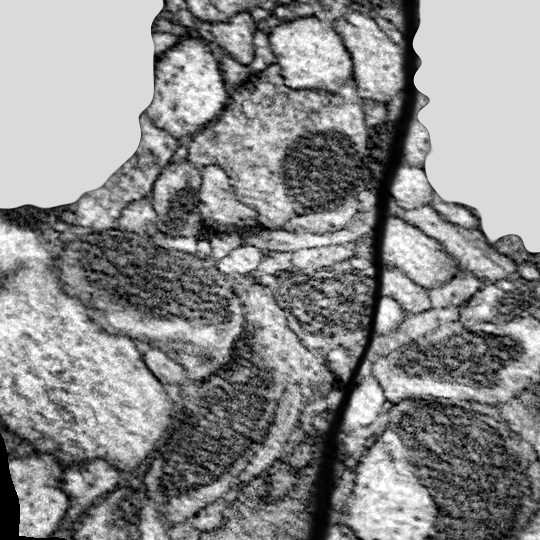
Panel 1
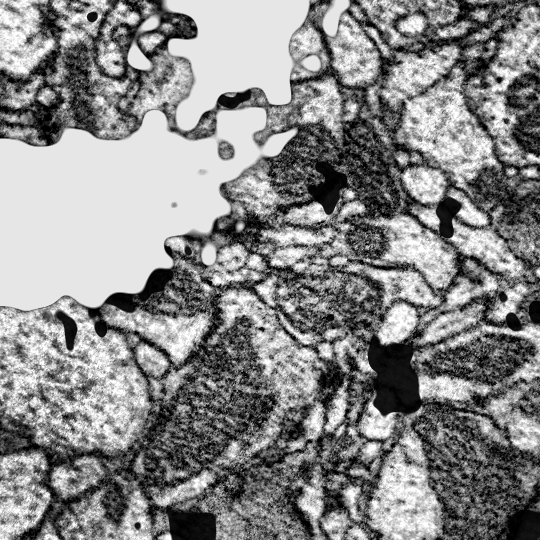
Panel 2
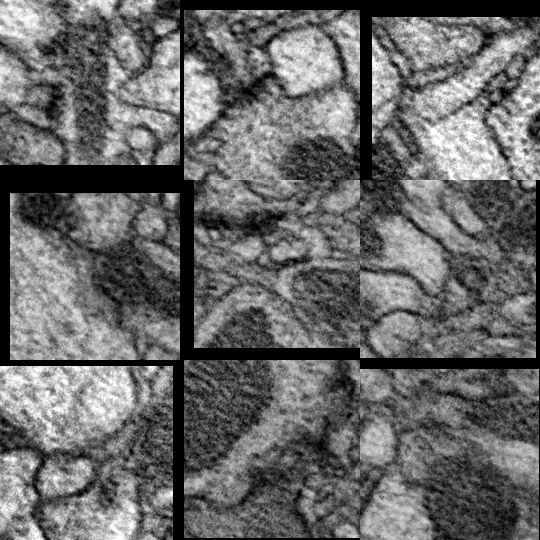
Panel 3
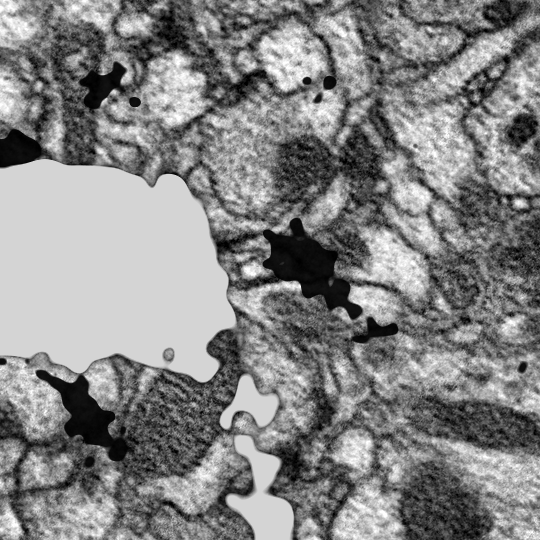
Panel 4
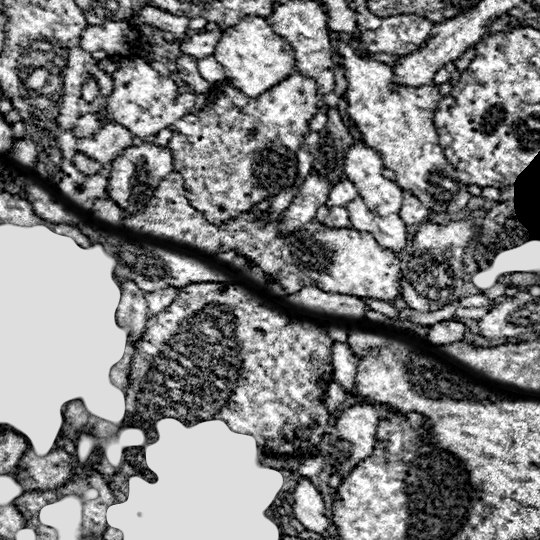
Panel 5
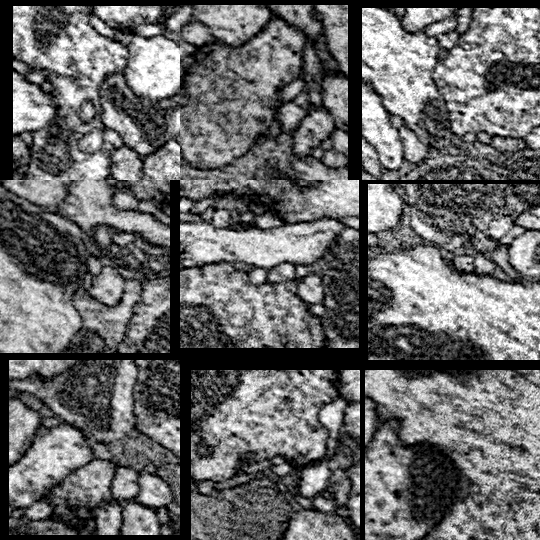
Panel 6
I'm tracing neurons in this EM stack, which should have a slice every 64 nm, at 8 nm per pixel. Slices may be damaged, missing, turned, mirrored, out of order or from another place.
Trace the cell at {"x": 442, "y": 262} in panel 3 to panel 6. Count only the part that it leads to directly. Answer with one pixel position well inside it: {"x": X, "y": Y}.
{"x": 302, "y": 180}

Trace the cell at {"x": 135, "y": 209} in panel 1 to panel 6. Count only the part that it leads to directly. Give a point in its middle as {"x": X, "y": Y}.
{"x": 127, "y": 167}

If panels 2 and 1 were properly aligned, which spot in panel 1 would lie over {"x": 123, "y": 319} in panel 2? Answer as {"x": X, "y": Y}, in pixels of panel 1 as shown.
{"x": 130, "y": 320}

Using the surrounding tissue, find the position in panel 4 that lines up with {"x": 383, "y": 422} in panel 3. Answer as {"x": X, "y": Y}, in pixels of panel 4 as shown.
{"x": 360, "y": 425}

